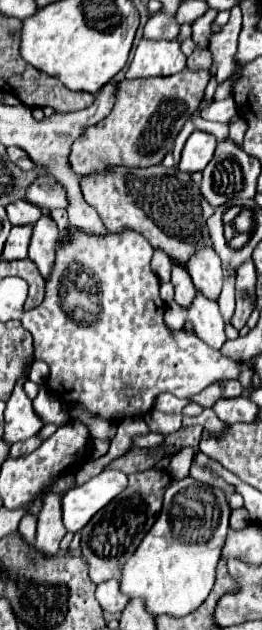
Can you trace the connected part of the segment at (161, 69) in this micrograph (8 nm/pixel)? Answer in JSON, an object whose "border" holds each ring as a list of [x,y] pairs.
{"border":[[[181,25],[181,31],[171,41],[153,41],[141,39],[133,63],[127,71],[127,79],[135,77],[155,77],[155,75],[173,75],[185,69],[187,57],[181,51],[181,41],[191,37],[191,25]]]}

